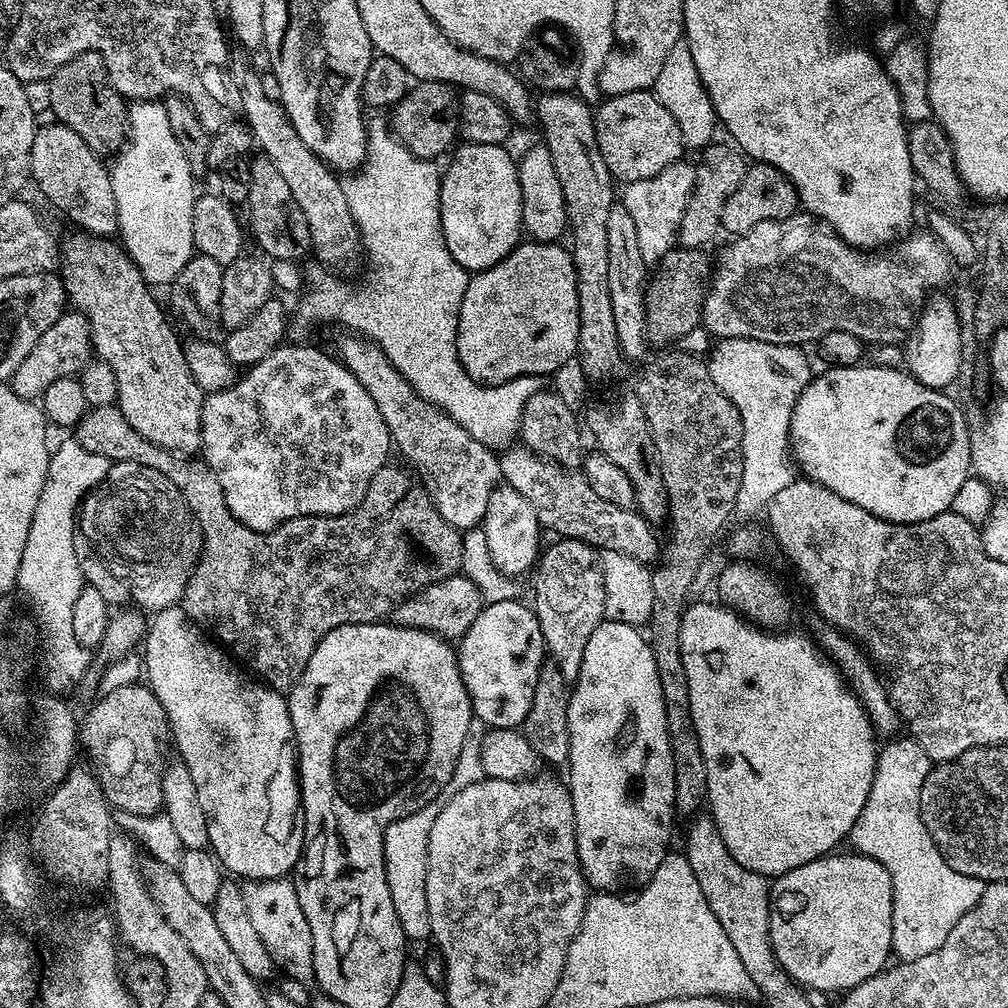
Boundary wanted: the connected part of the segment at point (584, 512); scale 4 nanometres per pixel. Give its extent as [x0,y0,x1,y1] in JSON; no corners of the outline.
[499,446,662,566]

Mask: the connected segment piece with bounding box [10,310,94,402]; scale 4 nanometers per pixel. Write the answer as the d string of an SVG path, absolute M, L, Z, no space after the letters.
M66 310L60 315L58 322L54 322L54 326L50 326L50 330L46 330L46 334L38 338L38 342L34 342L34 350L30 350L26 358L22 358L22 366L14 370L10 386L14 394L18 394L18 398L39 401L43 397L46 386L58 382L58 378L76 376L88 365L93 356L90 322L81 312Z

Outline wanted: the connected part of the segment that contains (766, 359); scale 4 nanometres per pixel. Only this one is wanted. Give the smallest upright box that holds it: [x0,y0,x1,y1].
[706,338,814,516]

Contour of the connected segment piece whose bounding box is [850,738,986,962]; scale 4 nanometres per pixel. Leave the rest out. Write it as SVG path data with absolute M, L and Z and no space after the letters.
M913 738L892 740L881 747L876 759L876 777L870 786L870 798L854 822L850 844L861 856L874 858L892 879L892 951L897 961L934 954L958 926L958 922L982 898L985 881L958 874L942 858L934 838L920 817L922 782L934 766Z

